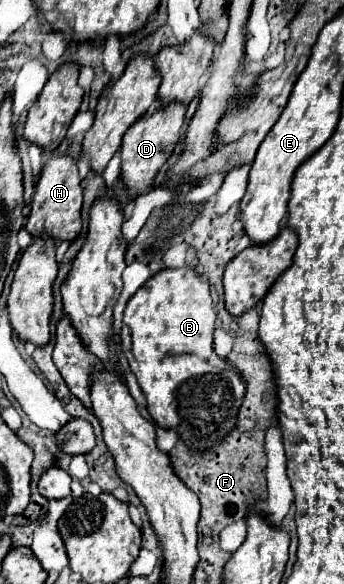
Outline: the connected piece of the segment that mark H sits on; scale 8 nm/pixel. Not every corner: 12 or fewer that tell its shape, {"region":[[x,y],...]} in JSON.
{"region":[[43,150],[29,234],[73,240],[83,188],[69,154]]}

